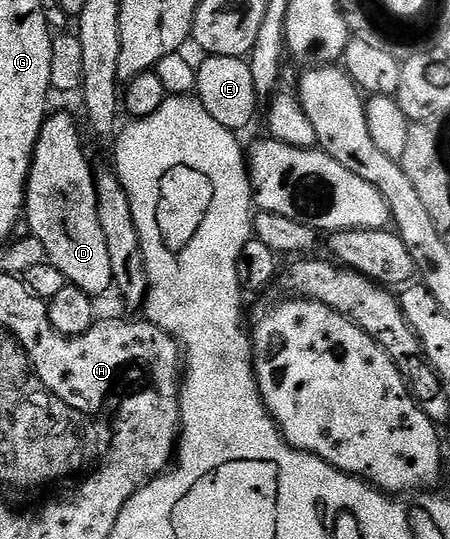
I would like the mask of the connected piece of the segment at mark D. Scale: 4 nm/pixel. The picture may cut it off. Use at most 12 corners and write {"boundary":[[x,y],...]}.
{"boundary":[[68,113],[44,118],[26,225],[69,285],[113,288],[94,168]]}

